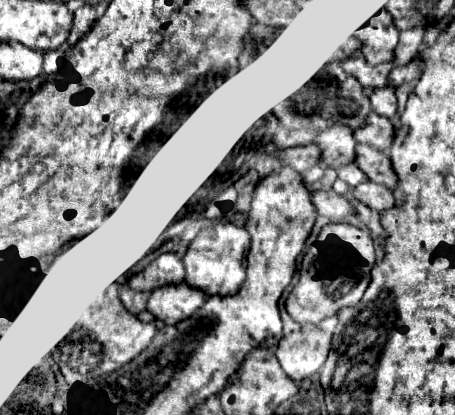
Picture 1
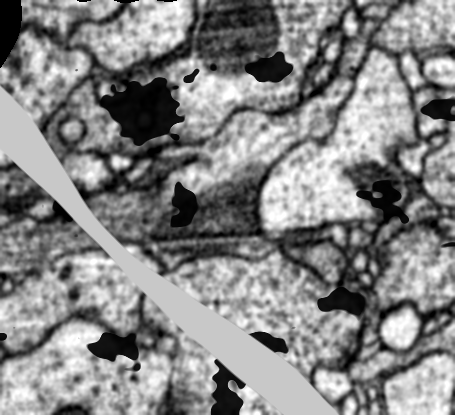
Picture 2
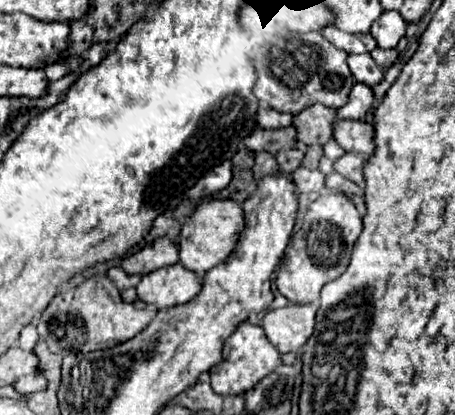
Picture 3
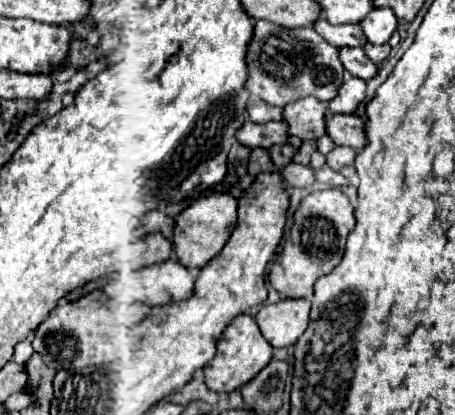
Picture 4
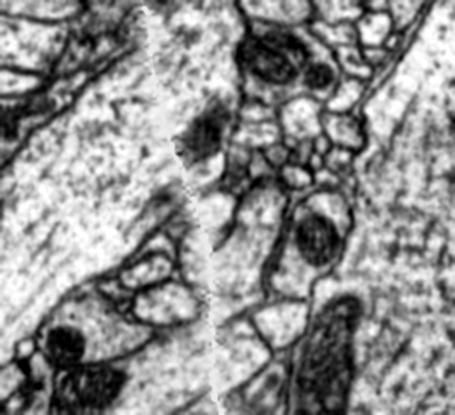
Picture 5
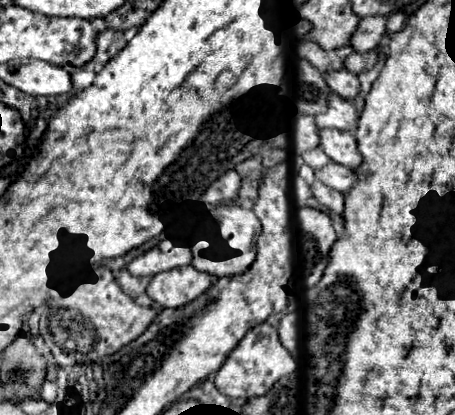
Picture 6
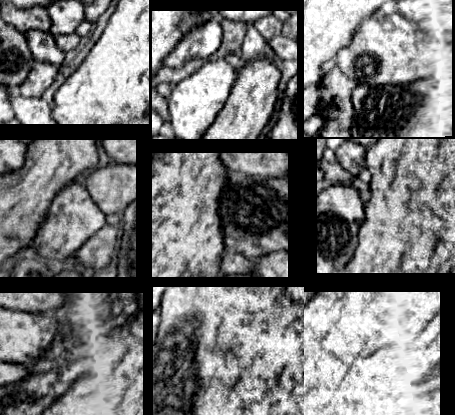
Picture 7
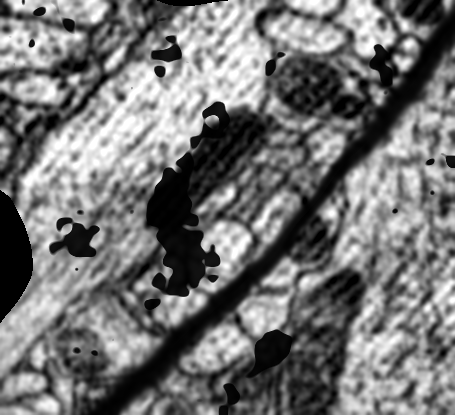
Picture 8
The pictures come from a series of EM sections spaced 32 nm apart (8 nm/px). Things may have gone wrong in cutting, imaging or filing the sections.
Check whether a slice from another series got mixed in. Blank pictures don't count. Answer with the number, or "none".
2

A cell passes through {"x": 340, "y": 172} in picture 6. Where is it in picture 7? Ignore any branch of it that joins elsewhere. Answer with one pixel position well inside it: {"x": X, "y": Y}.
{"x": 352, "y": 156}

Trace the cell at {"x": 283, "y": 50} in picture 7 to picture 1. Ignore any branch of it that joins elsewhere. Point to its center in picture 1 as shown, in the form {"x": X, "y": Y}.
{"x": 328, "y": 203}

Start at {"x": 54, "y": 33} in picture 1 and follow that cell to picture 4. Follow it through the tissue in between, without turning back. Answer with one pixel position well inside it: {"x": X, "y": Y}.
{"x": 26, "y": 46}

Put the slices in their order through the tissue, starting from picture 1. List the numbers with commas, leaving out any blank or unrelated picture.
1, 6, 8, 3, 4, 5, 7

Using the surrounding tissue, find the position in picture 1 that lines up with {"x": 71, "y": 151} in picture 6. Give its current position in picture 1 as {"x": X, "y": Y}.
{"x": 43, "y": 138}

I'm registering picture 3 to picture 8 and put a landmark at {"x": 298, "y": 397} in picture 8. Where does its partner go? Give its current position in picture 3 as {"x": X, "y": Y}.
{"x": 320, "y": 407}

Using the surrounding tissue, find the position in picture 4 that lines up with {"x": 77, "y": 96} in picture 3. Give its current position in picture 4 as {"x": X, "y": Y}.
{"x": 83, "y": 100}

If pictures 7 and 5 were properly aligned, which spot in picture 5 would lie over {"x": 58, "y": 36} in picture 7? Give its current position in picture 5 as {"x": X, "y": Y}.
{"x": 364, "y": 50}

